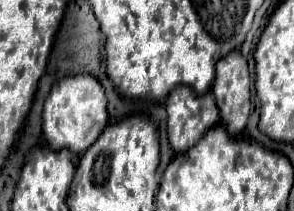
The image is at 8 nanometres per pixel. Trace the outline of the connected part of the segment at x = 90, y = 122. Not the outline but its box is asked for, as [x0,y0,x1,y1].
[43,75,109,155]

